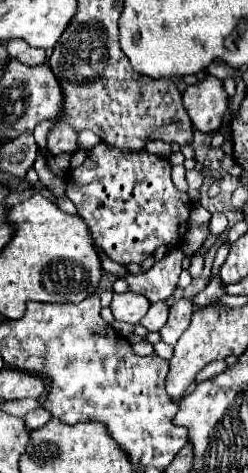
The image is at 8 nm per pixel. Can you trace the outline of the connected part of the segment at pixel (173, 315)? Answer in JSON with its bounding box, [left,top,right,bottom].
[159,298,193,346]

